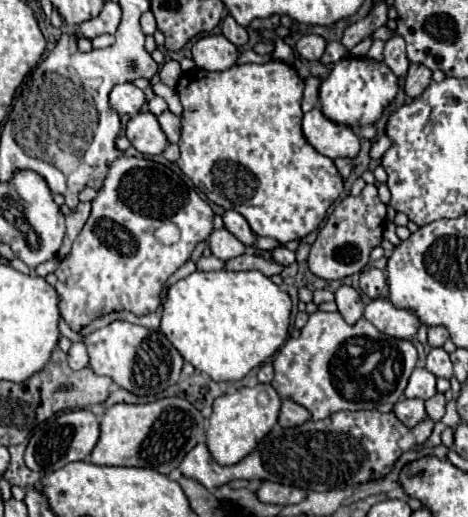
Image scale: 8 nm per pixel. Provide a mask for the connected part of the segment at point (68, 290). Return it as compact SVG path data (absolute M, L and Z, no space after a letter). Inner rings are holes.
M128 156L116 158L114 162L110 162L104 184L96 192L96 198L92 200L92 214L84 224L82 232L78 234L78 238L74 240L72 252L60 262L58 270L54 272L58 276L56 292L60 300L58 308L62 318L70 324L74 332L78 332L88 322L102 318L110 312L128 310L134 312L136 316L154 312L160 306L162 284L190 258L198 242L210 238L212 218L214 218L212 208L192 188L188 188L186 182L178 178L178 174L174 174L170 168L150 162L146 158L128 158ZM164 220L174 222L182 232L182 238L174 246L160 244L152 234Z

